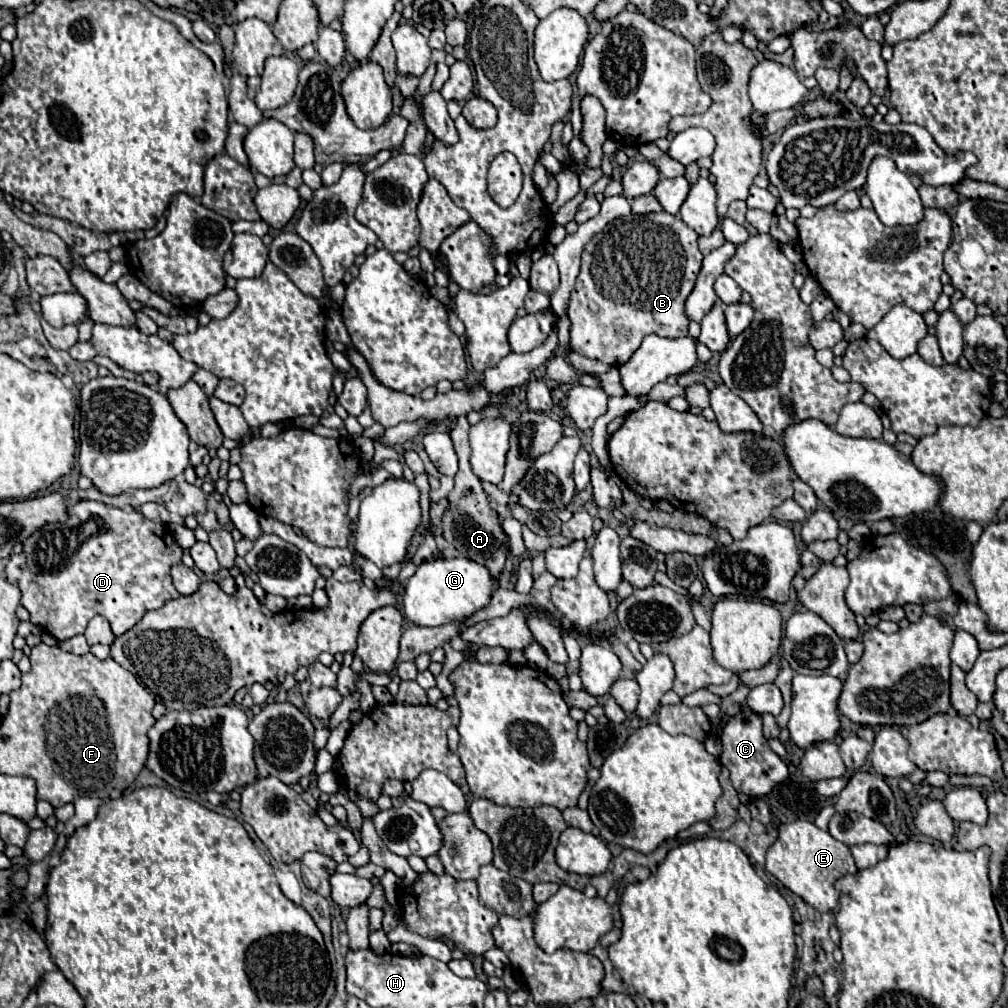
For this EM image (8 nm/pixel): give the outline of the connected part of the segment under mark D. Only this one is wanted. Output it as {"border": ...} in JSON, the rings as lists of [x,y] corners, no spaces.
{"border":[[[80,500],[68,504],[68,518],[64,522],[48,522],[24,540],[22,554],[12,554],[6,566],[6,580],[16,584],[22,592],[22,606],[30,612],[30,622],[46,630],[58,640],[84,634],[88,620],[96,614],[110,622],[114,636],[130,630],[148,610],[162,608],[168,600],[180,594],[172,586],[170,568],[180,562],[182,548],[176,544],[168,528],[142,518],[136,510],[120,510],[100,502]]]}

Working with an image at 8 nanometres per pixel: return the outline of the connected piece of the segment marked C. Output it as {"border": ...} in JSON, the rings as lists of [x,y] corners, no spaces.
{"border":[[[744,708],[726,722],[720,740],[722,740],[720,762],[730,770],[732,786],[738,792],[744,792],[748,796],[764,796],[776,784],[788,778],[788,766],[770,750],[766,738],[762,736],[762,722],[758,714],[750,712],[748,708]]]}

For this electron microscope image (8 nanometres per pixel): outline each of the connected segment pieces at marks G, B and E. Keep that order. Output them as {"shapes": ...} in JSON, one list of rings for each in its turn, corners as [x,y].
{"shapes":[[[[436,558],[420,564],[414,576],[408,578],[402,596],[404,614],[416,626],[442,626],[452,620],[464,620],[488,606],[494,588],[494,580],[488,576],[486,568],[480,568],[480,564],[472,564],[464,558]]],[[[668,212],[624,216],[616,218],[602,232],[598,232],[582,252],[582,266],[576,278],[576,286],[570,296],[568,314],[572,320],[570,344],[572,350],[602,360],[610,366],[626,364],[648,334],[664,338],[680,338],[688,334],[688,318],[684,316],[684,300],[692,292],[700,266],[702,254],[698,250],[698,234],[682,222],[682,218]]],[[[806,820],[782,824],[778,832],[778,840],[768,848],[766,854],[766,870],[812,908],[820,912],[834,910],[840,898],[834,882],[846,874],[858,872],[850,848],[830,836],[830,832],[820,830],[816,824]]]]}

